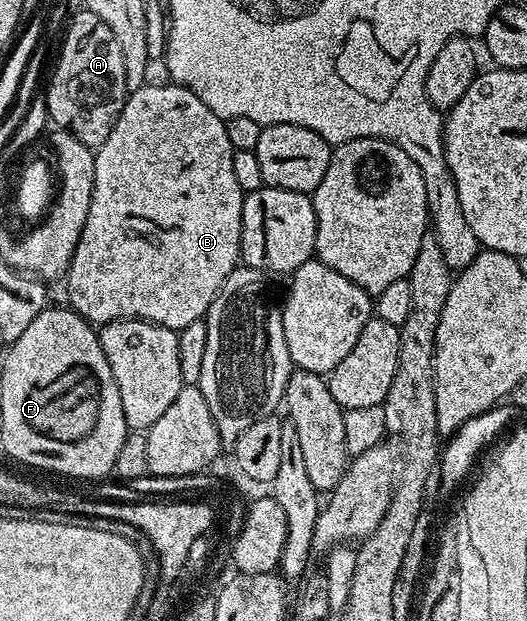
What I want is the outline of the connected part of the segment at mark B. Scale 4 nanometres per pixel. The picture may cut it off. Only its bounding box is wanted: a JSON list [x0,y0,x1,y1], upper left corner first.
[66,81,246,333]

